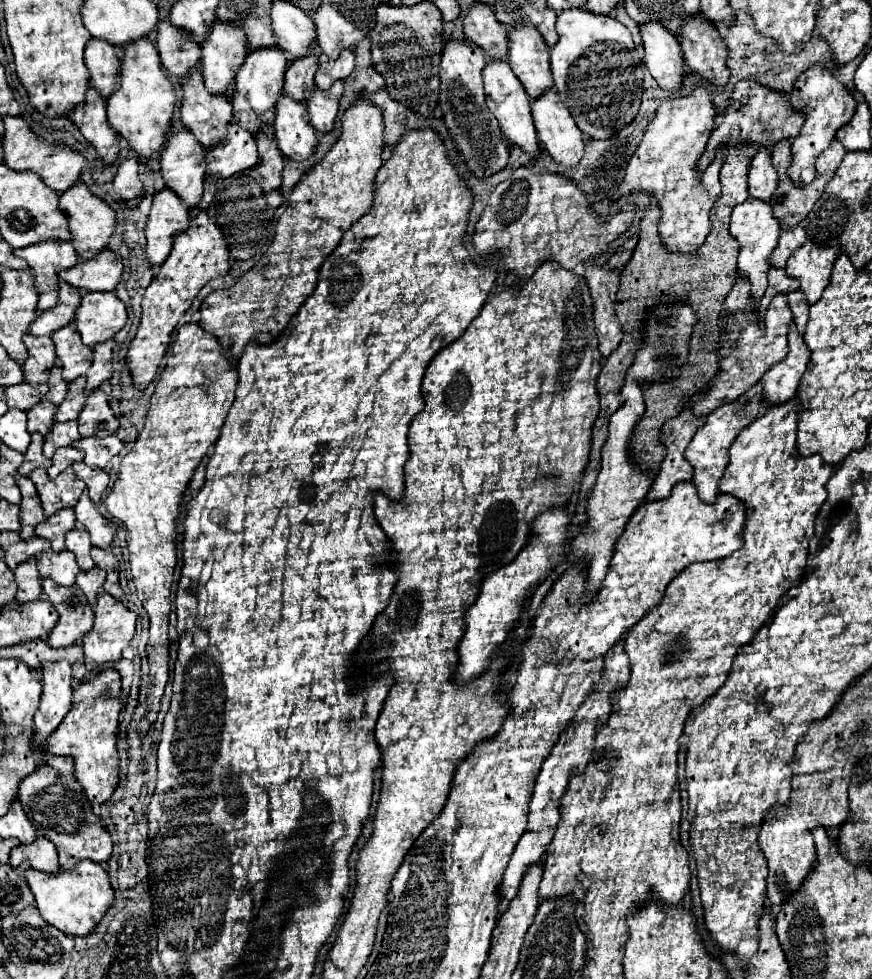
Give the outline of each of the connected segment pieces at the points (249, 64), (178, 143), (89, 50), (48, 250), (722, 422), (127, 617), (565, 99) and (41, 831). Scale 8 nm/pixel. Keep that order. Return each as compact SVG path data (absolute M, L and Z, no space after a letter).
M274 47L274 49L256 49L250 51L244 65L240 67L236 75L236 87L232 95L232 105L234 105L234 123L240 125L242 129L248 129L252 135L258 135L264 125L272 125L276 117L276 101L282 95L284 89L284 73L286 73L286 57L284 51Z
M188 131L170 133L160 155L160 173L168 185L190 209L198 207L204 193L206 159L204 147Z
M90 39L84 51L86 67L92 75L94 89L106 99L120 85L120 57L116 47L100 39Z
M40 241L24 249L14 249L18 257L28 263L30 273L34 275L34 287L38 291L38 309L46 311L56 305L58 277L56 269L68 269L78 263L78 255L72 249L70 241Z
M756 383L750 391L746 391L738 401L728 403L724 407L718 407L716 411L712 411L706 417L706 423L702 429L696 431L694 439L690 441L684 457L688 459L688 463L694 467L694 477L692 483L698 489L698 497L704 503L714 503L716 495L718 495L718 481L724 475L724 469L728 465L728 449L734 443L734 439L738 437L738 433L742 429L748 427L748 423L752 423L754 419L758 419L762 413L762 385Z
M100 593L96 603L98 605L94 611L94 627L84 635L84 661L88 669L100 669L108 663L118 661L122 649L134 637L134 627L136 627L136 613L132 613L122 601L114 599L108 593Z
M586 9L558 13L556 31L560 41L550 51L554 89L586 137L610 139L636 119L644 91L640 53L632 35L618 19L600 17Z
M46 755L38 769L20 783L18 799L38 835L56 845L62 871L70 871L82 859L92 859L96 863L106 863L110 859L112 839L100 825L100 819L92 813L90 801L74 777L72 757Z

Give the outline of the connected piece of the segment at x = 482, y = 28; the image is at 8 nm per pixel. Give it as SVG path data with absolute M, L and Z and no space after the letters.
M474 3L464 17L464 35L466 41L484 49L492 59L506 61L508 57L508 27L502 25L490 5Z

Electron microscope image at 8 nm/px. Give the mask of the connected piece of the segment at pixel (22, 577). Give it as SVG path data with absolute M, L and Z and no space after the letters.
M30 557L30 559L24 561L20 567L16 567L14 575L16 575L16 583L18 583L16 601L28 603L28 601L36 601L36 599L42 597L40 573L38 573L38 569L36 569L34 557Z

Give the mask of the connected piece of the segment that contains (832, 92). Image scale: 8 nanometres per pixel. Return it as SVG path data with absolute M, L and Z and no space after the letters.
M812 65L796 81L796 89L790 93L790 103L796 111L804 113L802 131L796 139L792 139L792 163L788 167L788 177L792 179L792 183L796 187L802 187L814 179L816 157L824 149L828 149L836 131L854 115L856 101L854 101L854 95L850 91L846 91L846 87L830 71L826 71L822 65Z

